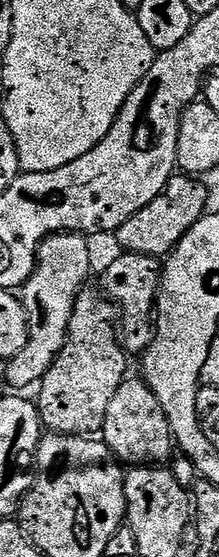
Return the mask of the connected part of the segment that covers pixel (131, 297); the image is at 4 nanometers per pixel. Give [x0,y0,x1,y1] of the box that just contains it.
[99,251,162,354]

